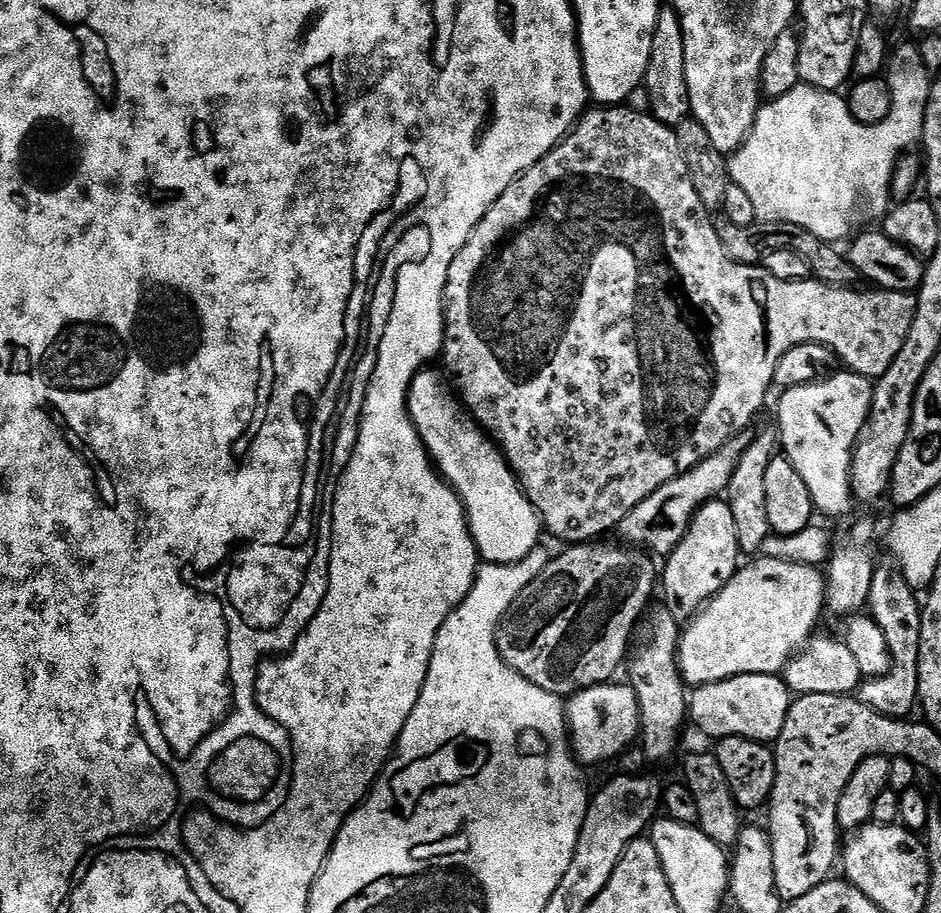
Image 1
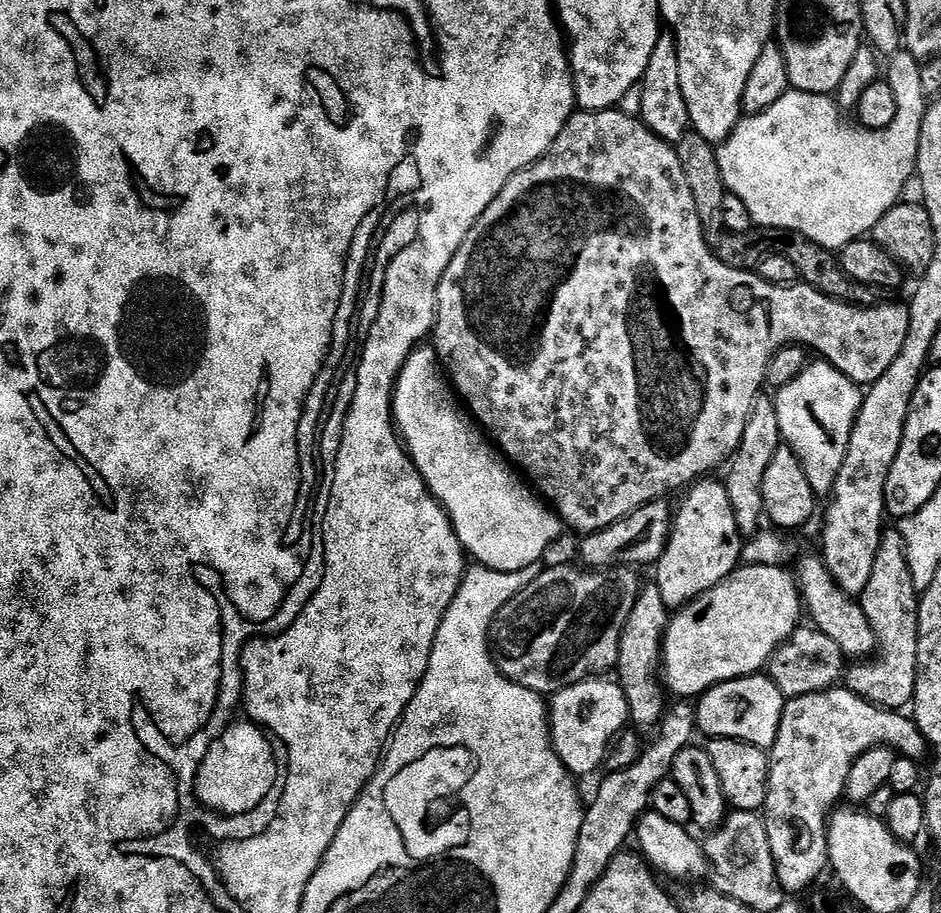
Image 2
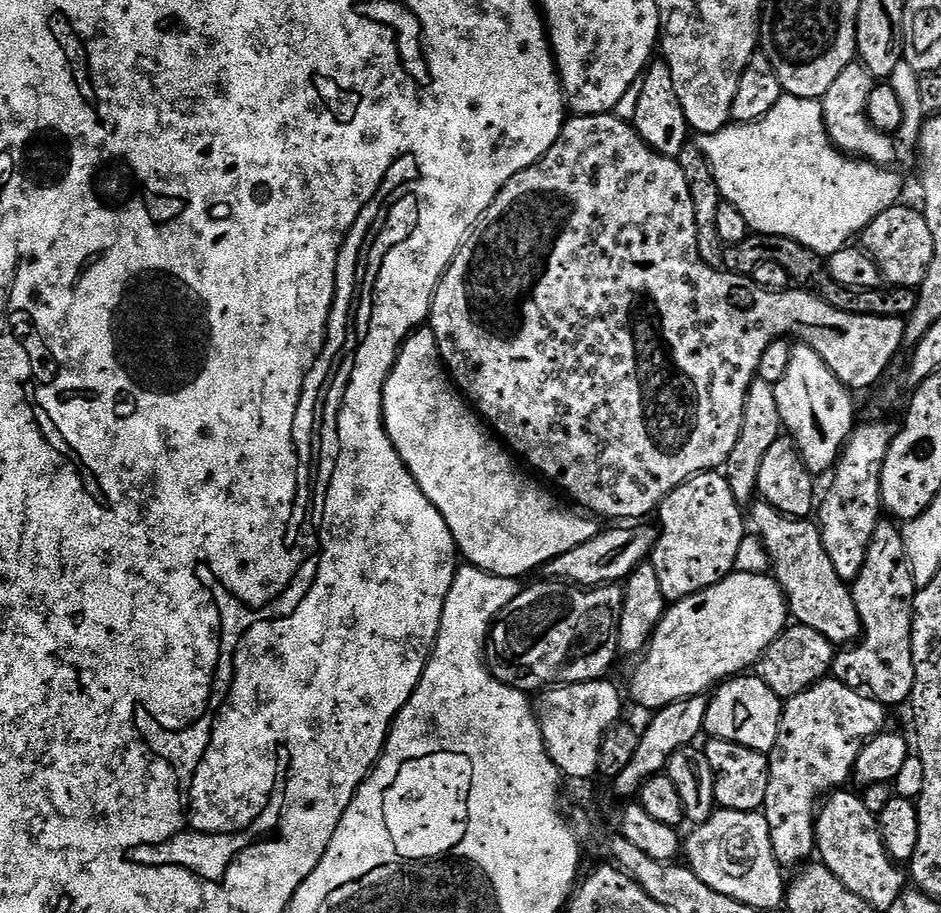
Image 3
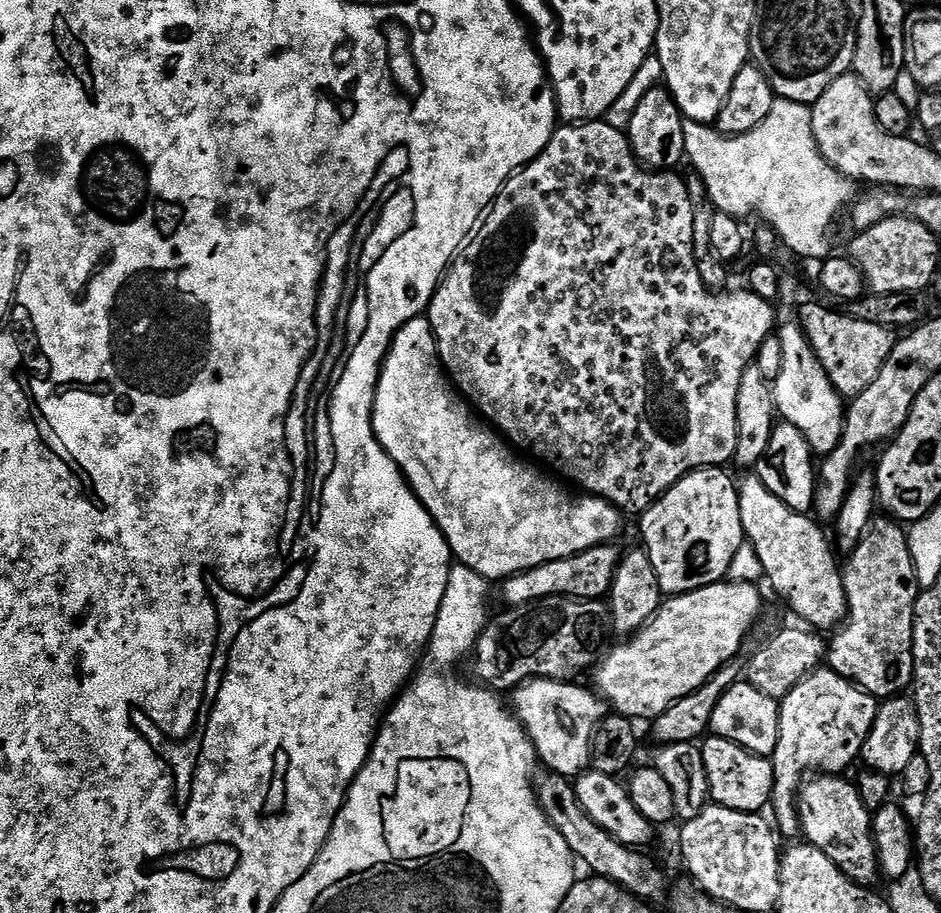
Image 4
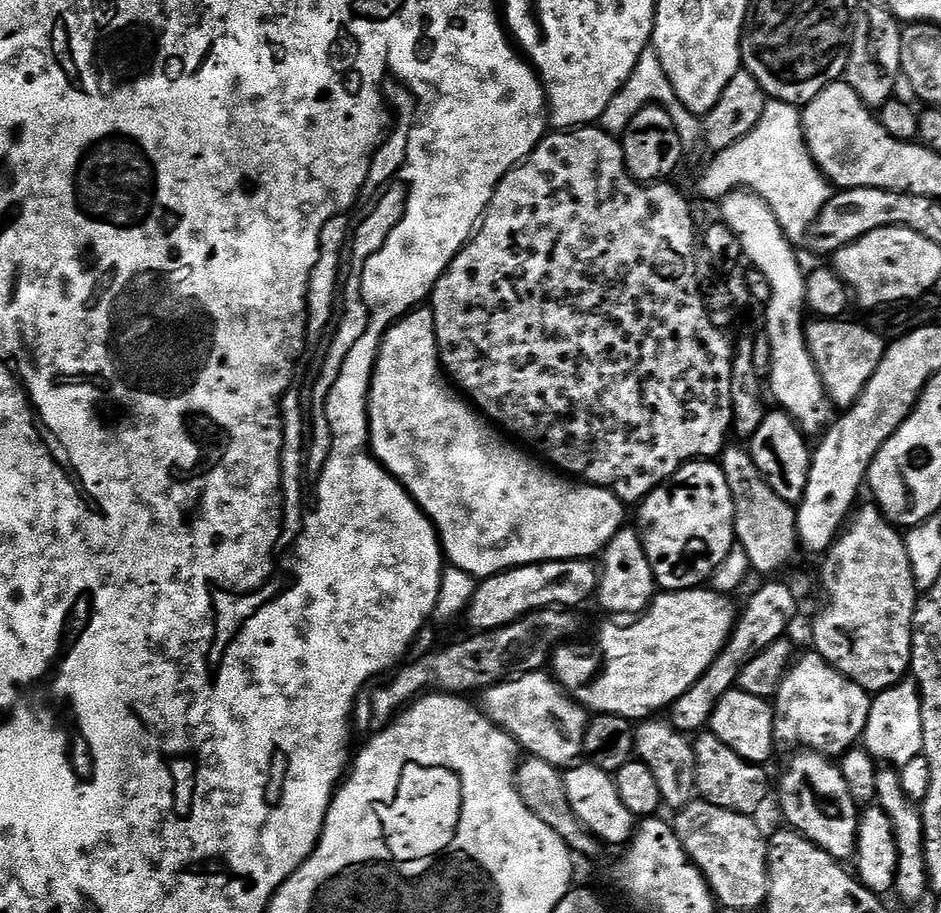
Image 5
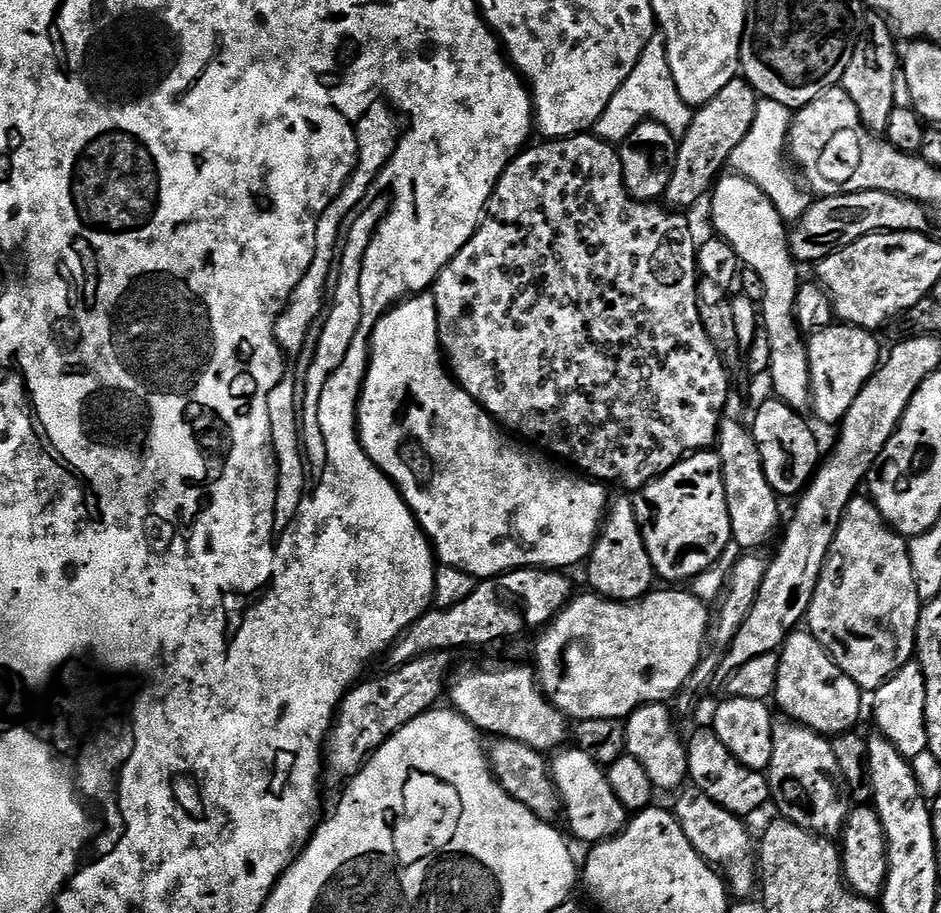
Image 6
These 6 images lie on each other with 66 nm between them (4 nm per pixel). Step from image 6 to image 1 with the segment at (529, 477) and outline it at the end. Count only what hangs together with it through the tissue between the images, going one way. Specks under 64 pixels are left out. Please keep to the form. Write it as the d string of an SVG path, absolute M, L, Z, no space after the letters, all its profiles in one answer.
M432 370L417 372L408 391L408 413L420 435L420 441L432 458L436 471L447 480L448 485L454 489L460 501L464 504L464 513L468 515L468 529L476 540L476 550L481 561L490 564L513 564L530 550L534 550L542 537L540 516L529 502L524 489L516 481L512 467L504 459L504 453L496 447L487 432L472 419L463 403L458 399L453 385L443 375L439 376Z

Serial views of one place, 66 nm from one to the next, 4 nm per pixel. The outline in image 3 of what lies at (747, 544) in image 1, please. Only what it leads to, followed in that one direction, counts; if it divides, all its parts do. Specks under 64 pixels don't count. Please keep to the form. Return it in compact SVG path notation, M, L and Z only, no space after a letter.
M757 378L748 387L748 393L744 399L742 430L738 434L738 442L734 442L734 450L730 450L728 462L722 469L723 475L728 477L730 494L734 494L734 498L741 506L753 503L757 495L758 470L762 467L762 458L766 458L770 446L774 446L774 442L780 439L782 439L782 425L776 401L776 386Z

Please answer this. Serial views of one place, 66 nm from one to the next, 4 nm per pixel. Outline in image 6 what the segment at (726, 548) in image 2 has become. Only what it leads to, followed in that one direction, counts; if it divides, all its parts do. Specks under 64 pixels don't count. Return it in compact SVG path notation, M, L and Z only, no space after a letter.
M705 450L685 456L670 470L666 470L646 487L639 489L635 493L634 503L640 533L646 542L652 568L661 581L664 579L691 582L695 576L702 574L702 570L710 570L710 566L714 566L714 562L722 558L722 550L726 550L726 546L733 543L719 451Z

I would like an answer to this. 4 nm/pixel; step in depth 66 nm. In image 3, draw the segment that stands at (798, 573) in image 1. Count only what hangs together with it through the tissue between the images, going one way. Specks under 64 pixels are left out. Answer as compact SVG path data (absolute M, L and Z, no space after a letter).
M734 570L726 579L685 600L675 601L665 611L652 631L646 651L639 657L640 665L632 672L632 696L642 707L655 710L675 700L705 695L713 686L747 673L759 664L764 651L789 624L788 599L775 578L768 574L746 574Z

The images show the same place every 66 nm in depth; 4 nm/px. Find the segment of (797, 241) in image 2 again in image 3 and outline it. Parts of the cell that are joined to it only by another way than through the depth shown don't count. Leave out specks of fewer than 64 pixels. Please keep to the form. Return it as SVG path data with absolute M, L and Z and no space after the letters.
M750 234L742 242L727 245L724 249L723 271L733 272L739 276L751 276L753 270L762 262L778 262L778 266L786 270L789 281L795 282L805 290L811 289L827 304L834 306L834 310L842 310L846 314L862 314L878 318L894 318L895 316L908 318L911 317L916 305L917 289L914 288L881 286L871 288L869 292L857 294L853 289L834 282L834 278L830 278L825 261L806 246L802 246L802 242L794 242L794 238Z

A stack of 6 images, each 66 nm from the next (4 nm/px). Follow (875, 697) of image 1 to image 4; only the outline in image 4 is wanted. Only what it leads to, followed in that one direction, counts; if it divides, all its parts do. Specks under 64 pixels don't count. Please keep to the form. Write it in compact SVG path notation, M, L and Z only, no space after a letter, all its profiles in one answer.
M877 519L860 545L847 557L848 565L843 565L842 577L845 596L848 599L848 615L842 627L835 633L837 636L830 640L826 648L827 667L851 684L858 685L861 692L868 692L877 698L901 695L905 691L904 687L907 684L909 687L914 680L912 620L916 617L918 595L914 558L910 554L905 529L899 523L888 520Z

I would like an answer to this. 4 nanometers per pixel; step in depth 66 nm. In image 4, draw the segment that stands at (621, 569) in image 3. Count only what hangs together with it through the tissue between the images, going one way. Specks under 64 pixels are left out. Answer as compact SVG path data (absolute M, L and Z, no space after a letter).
M612 542L599 544L570 558L546 562L542 566L519 572L516 576L509 576L502 584L505 605L519 606L551 596L567 596L574 600L598 600L607 597L622 555L621 549L616 549L616 546Z

